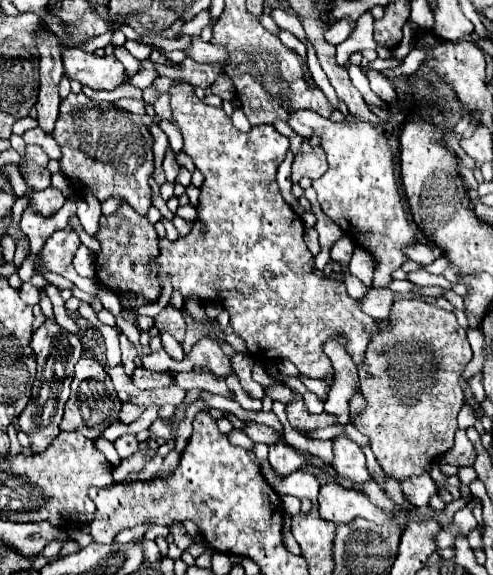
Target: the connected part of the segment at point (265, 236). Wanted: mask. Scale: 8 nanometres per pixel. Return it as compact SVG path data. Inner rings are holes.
M180 82L178 86L172 86L172 88L168 90L168 94L170 94L172 120L176 122L176 126L178 126L182 138L184 138L184 148L182 148L182 150L194 160L196 168L204 174L206 182L204 182L202 194L200 194L198 222L194 222L192 232L190 232L188 236L184 236L184 238L178 238L176 242L170 242L168 238L160 238L160 256L158 256L156 262L150 262L150 264L154 264L154 266L160 268L160 280L164 282L164 280L168 278L168 274L170 274L172 284L174 284L174 290L180 290L184 296L190 296L192 292L196 292L196 294L198 294L198 300L202 300L202 302L216 302L216 300L218 300L218 302L230 312L230 324L232 324L234 332L236 332L240 338L246 340L248 352L250 352L250 356L256 358L256 360L276 360L276 358L284 358L284 360L290 360L290 362L298 368L300 374L306 374L308 378L324 378L326 374L332 372L332 368L330 368L328 356L322 352L322 344L324 344L330 336L342 334L342 336L346 336L346 340L348 340L346 346L348 346L348 352L350 352L352 360L354 360L356 364L360 364L360 362L362 362L362 356L364 356L364 350L366 350L366 344L370 342L370 334L378 332L378 324L376 324L374 318L366 316L366 314L358 308L358 300L352 300L352 298L346 294L346 286L344 286L344 284L338 284L336 280L328 278L324 272L312 270L312 258L314 258L314 256L312 256L312 252L310 252L310 250L306 248L306 244L304 244L304 226L302 226L302 220L300 220L300 216L284 202L284 198L280 196L278 184L276 184L276 170L278 170L280 162L284 160L284 156L286 156L286 152L288 152L288 148L290 148L290 140L288 140L286 136L278 134L278 132L274 130L274 126L270 126L270 124L266 124L266 126L254 126L248 134L236 130L236 128L232 126L232 120L226 118L224 110L222 110L222 108L212 108L212 106L204 104L204 102L194 94L194 86L188 84L188 82Z

